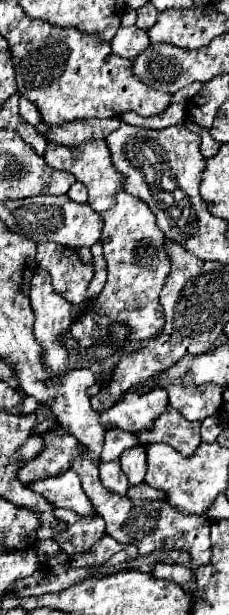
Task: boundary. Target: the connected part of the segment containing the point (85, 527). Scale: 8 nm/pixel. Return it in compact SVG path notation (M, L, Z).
M55 509L53 515L61 523L65 523L65 529L59 531L53 539L59 543L61 551L67 551L69 555L89 551L91 543L95 543L95 539L101 539L105 535L105 523L99 515L81 517L65 509Z

